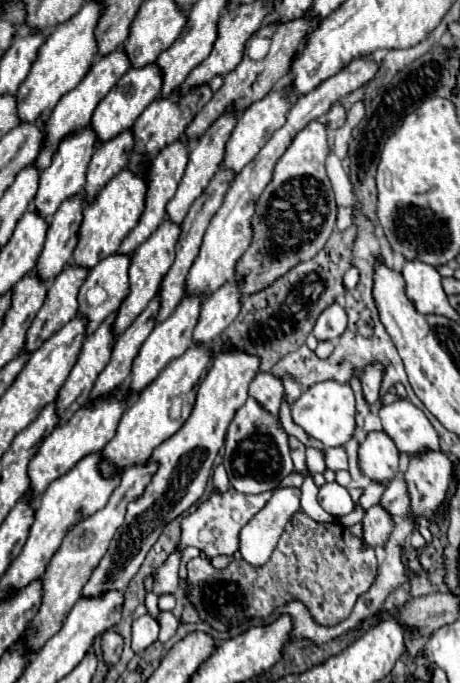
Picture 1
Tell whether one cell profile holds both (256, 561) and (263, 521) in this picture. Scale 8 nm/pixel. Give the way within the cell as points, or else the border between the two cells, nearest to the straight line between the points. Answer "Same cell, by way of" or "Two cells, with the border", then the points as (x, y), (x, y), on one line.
Same cell, by way of (256, 541)

